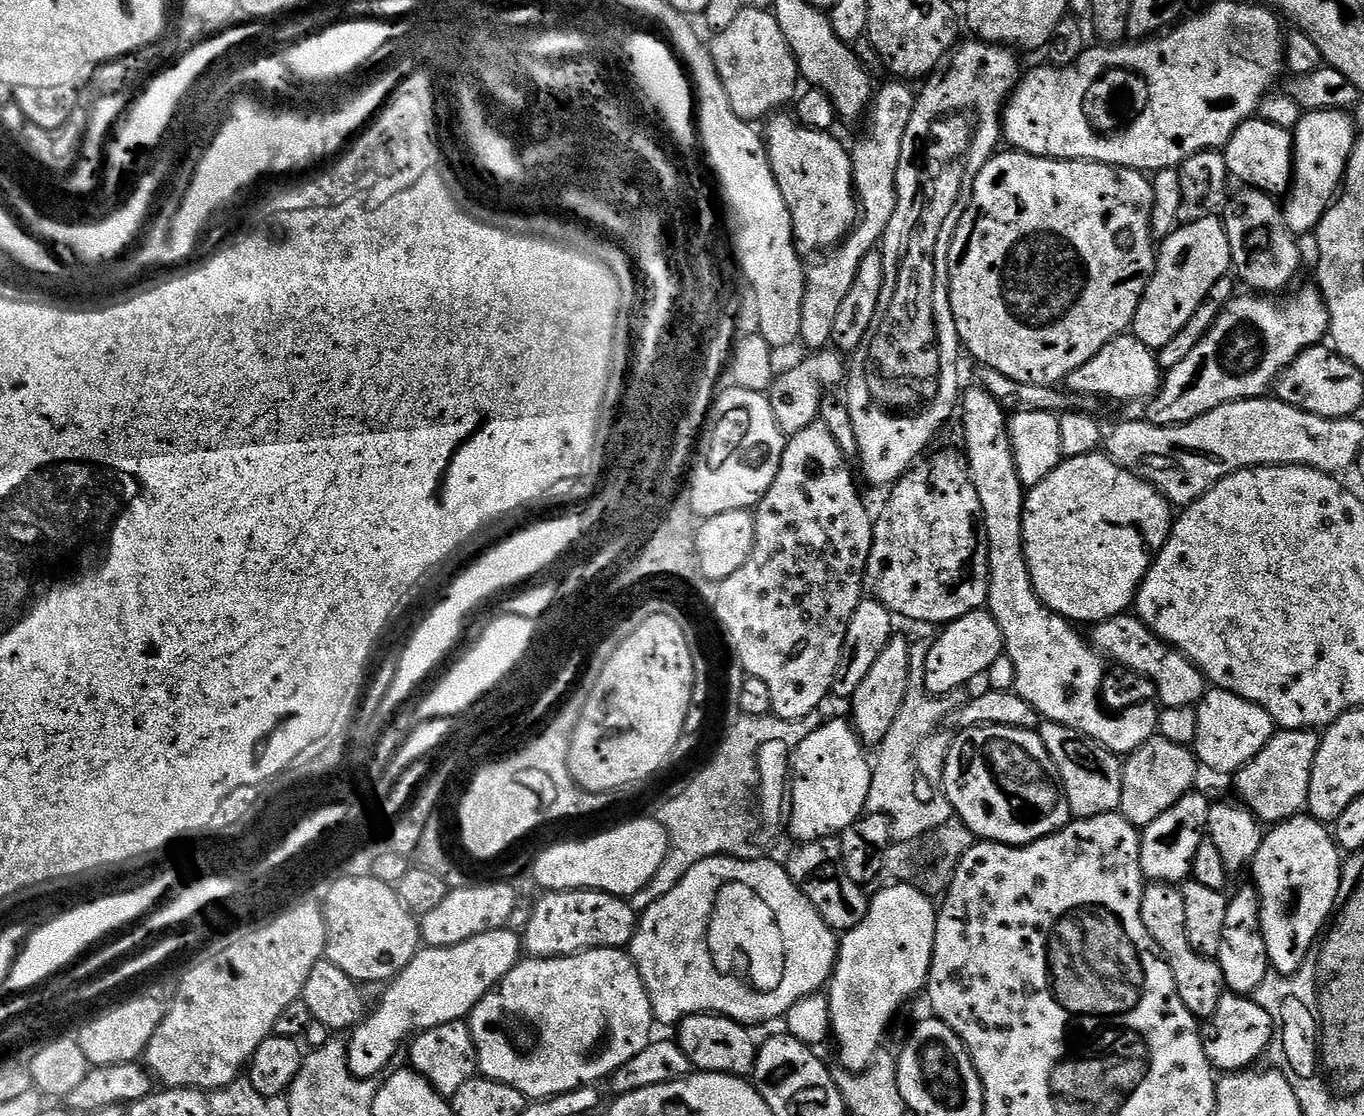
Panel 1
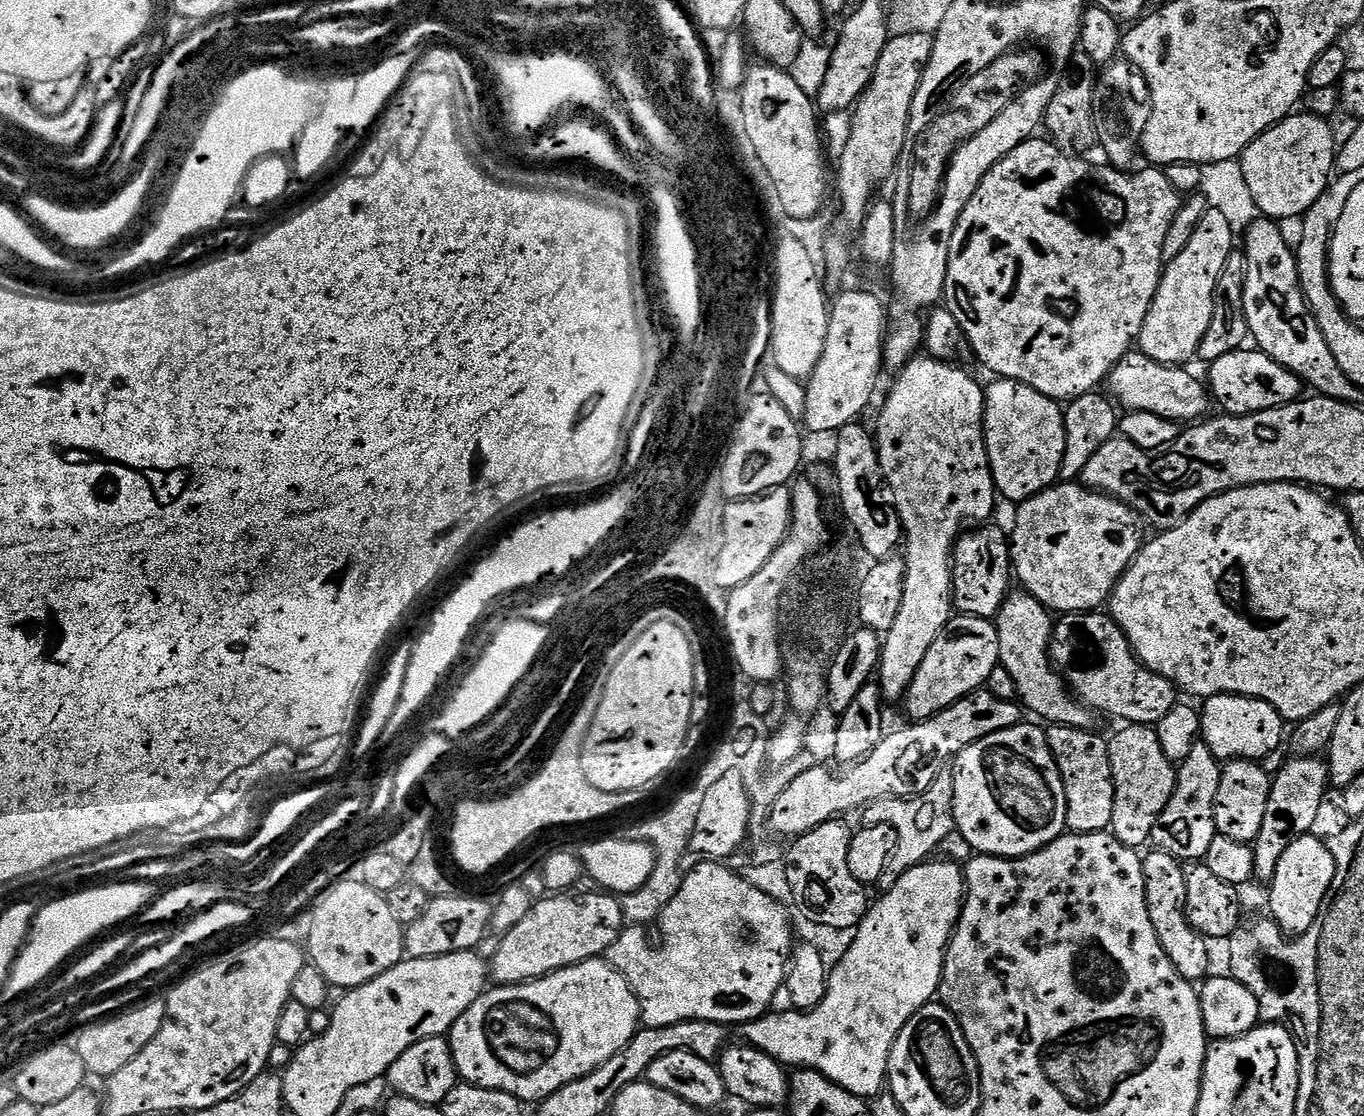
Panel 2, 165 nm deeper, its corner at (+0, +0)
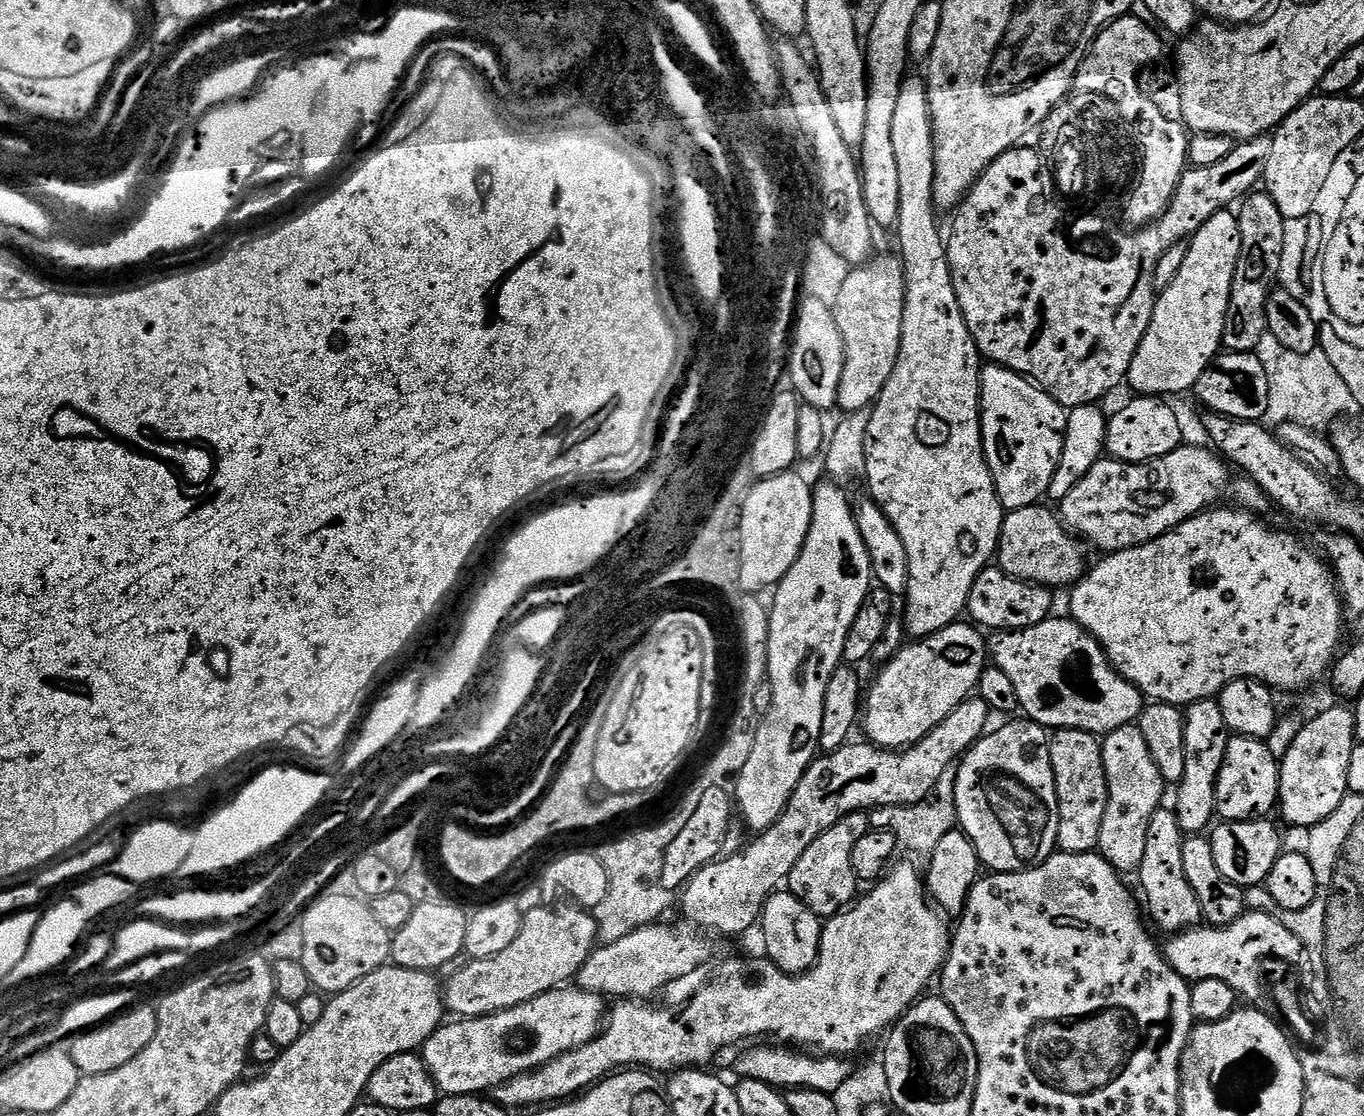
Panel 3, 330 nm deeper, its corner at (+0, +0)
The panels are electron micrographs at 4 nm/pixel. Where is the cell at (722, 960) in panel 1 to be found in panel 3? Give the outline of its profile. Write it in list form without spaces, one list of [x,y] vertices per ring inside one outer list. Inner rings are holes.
[[[664,922],[642,926],[626,934],[626,938],[618,938],[618,942],[597,947],[574,977],[575,983],[583,992],[593,992],[605,998],[652,998],[667,984],[698,971],[707,962],[708,944],[703,940],[705,937],[688,932],[680,928],[667,928]]]

